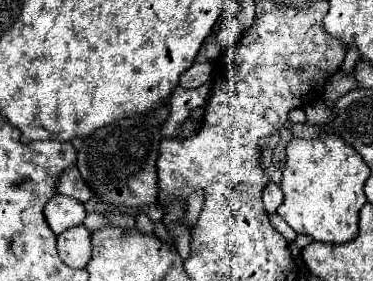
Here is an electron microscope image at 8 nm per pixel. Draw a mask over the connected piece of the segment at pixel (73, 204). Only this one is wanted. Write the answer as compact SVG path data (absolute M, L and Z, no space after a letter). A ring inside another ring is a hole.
M51 197L47 205L43 207L43 215L47 225L55 235L63 233L69 227L75 227L83 223L85 209L83 203L71 199L71 197Z

